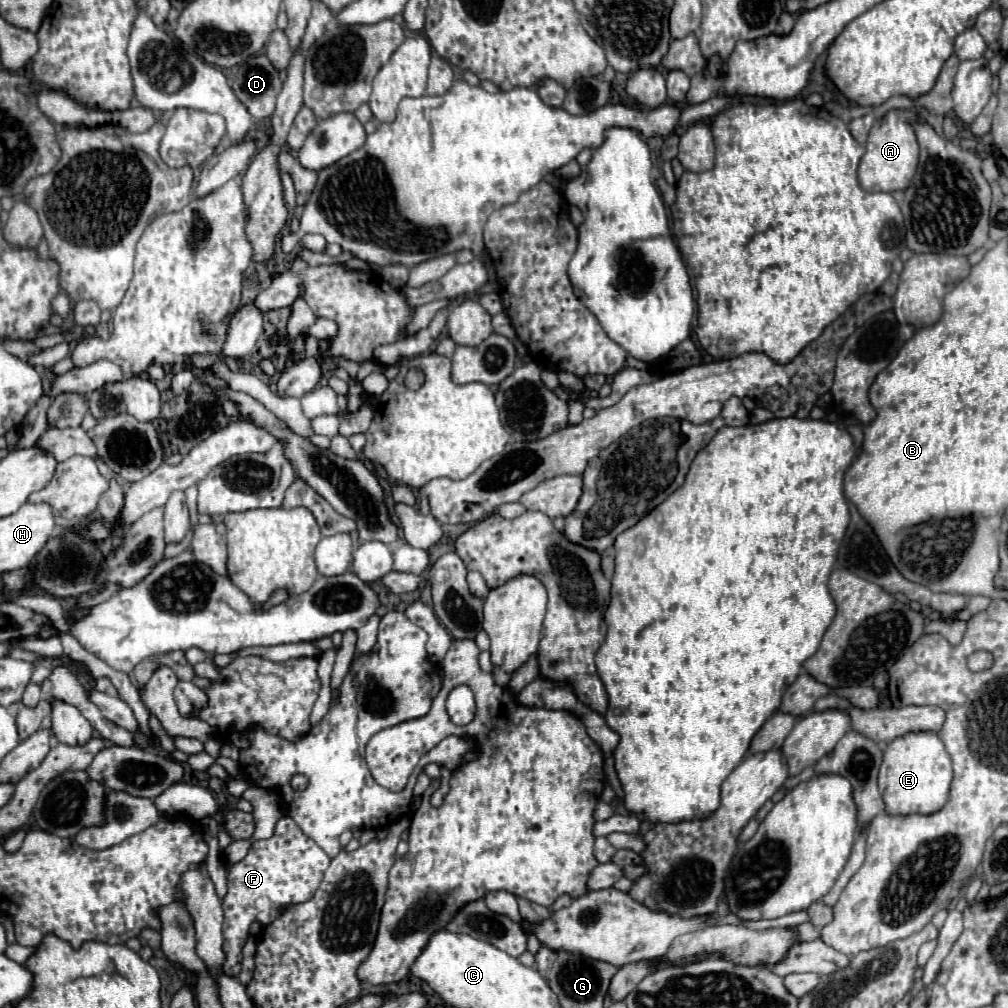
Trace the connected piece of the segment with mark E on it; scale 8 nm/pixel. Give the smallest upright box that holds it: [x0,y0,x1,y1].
[879,732,953,816]

